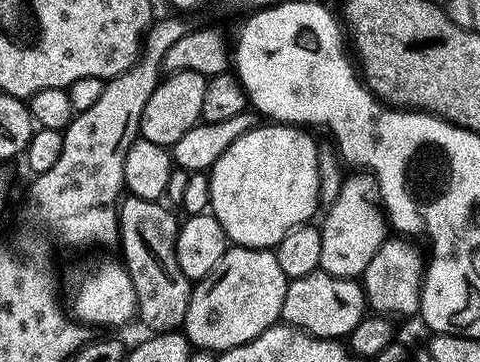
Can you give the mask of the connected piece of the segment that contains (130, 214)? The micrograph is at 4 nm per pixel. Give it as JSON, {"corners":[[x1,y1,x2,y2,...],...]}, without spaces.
{"corners":[[130,196,120,201,118,241,123,241,122,261,135,281,139,297,138,313,156,335,175,332,186,323,187,303,191,301,193,284,183,277,177,264,177,236,181,225,163,202,150,202]]}

